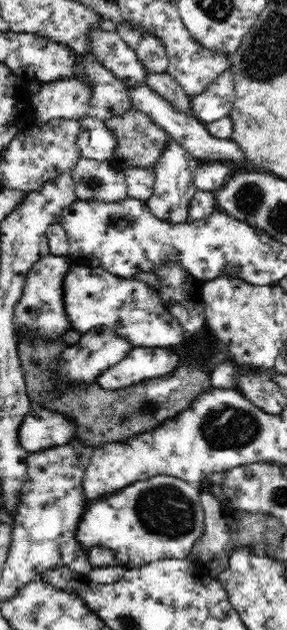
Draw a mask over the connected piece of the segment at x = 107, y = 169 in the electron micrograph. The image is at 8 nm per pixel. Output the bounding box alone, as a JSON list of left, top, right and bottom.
[70,158,127,200]

